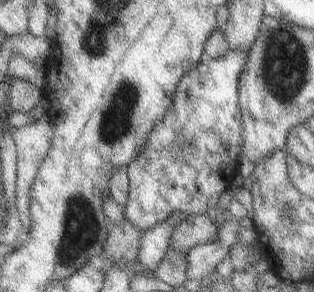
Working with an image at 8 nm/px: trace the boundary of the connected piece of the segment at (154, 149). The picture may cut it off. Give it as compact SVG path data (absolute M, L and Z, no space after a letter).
M231 49L227 51L222 57L210 59L208 61L200 61L196 67L191 67L188 73L180 76L179 82L176 84L176 91L173 97L173 104L169 107L167 114L152 128L148 134L147 141L145 141L142 150L138 152L138 157L134 158L124 169L129 179L129 188L127 193L127 202L124 204L123 217L128 220L136 229L144 231L151 228L153 225L160 223L167 219L172 212L182 212L183 214L202 214L208 208L215 208L220 194L226 191L231 186L231 182L237 173L237 158L240 153L241 142L241 115L237 104L237 89L238 89L238 74L242 71L246 51L238 51Z

